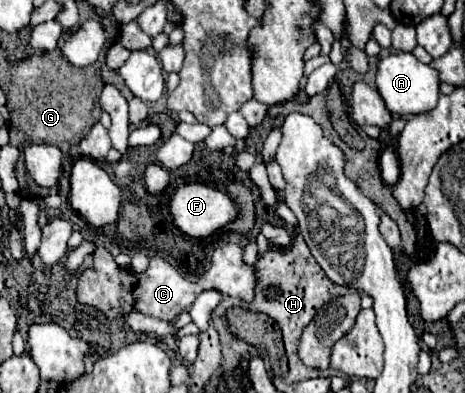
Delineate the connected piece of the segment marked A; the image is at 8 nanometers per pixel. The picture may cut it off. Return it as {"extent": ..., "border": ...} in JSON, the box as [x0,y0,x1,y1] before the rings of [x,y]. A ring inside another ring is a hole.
{"extent":[376,53,438,115],"border":[[[390,53],[380,59],[376,69],[376,87],[388,111],[394,115],[417,115],[430,111],[438,103],[438,71],[418,61],[412,53]]]}

